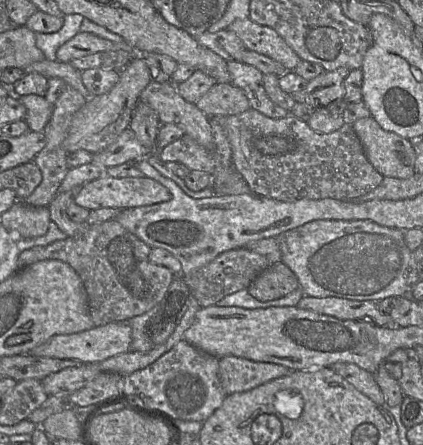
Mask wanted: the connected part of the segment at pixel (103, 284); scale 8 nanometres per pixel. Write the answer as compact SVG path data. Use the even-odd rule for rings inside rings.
M116 219L89 225L81 236L66 237L44 246L34 246L18 256L18 270L35 262L57 259L69 264L80 276L95 326L128 321L159 304L175 275L150 261L152 247L125 229Z

